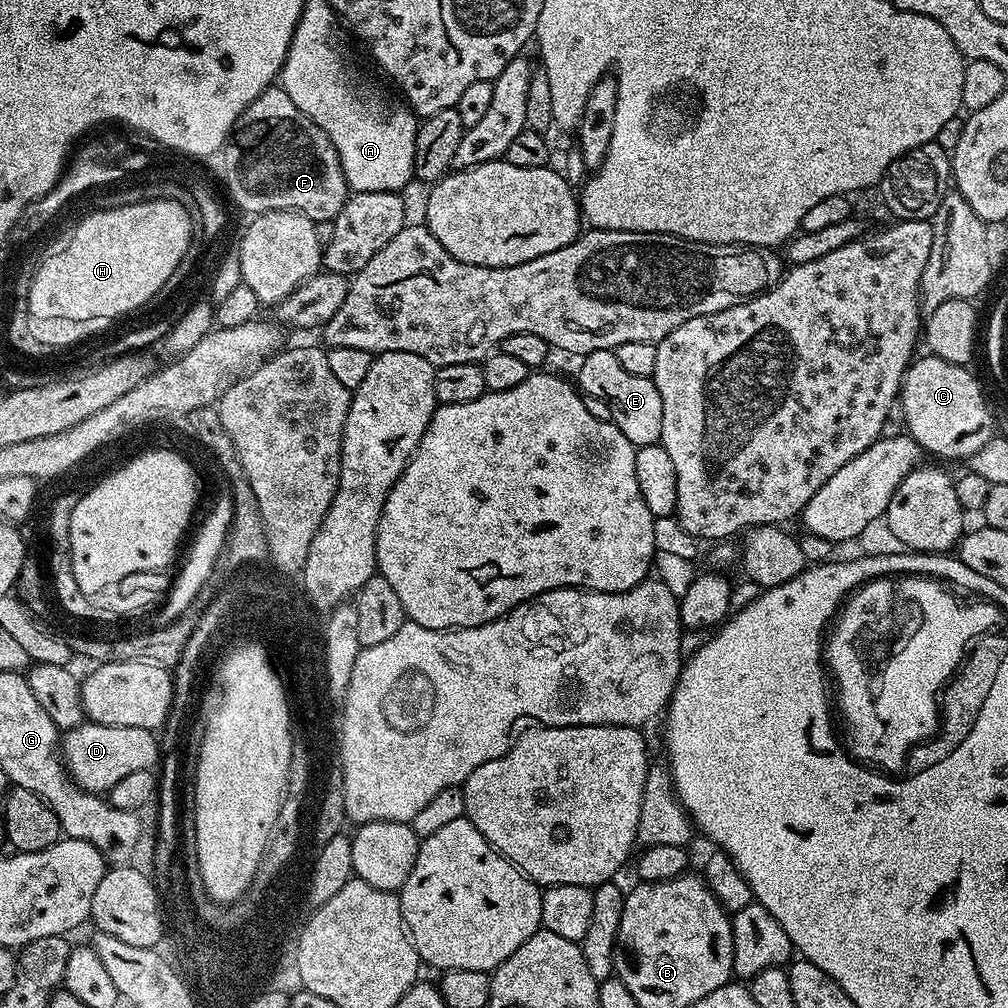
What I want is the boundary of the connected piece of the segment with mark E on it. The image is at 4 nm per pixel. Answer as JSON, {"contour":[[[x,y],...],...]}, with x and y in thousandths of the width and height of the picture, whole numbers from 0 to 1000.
{"contour":[[[598,345],[583,350],[574,358],[575,381],[578,392],[588,392],[601,399],[607,412],[607,420],[625,435],[632,444],[655,439],[657,431],[657,391],[653,391],[651,378],[645,373],[625,371],[614,361],[610,348]]]}

